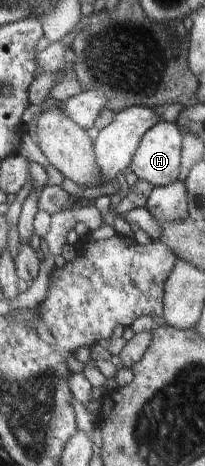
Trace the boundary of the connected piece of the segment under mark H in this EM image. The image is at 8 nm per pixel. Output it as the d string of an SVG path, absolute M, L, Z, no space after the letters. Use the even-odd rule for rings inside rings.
M160 121L145 134L131 171L155 187L169 187L179 179L183 149L184 137L177 122Z

